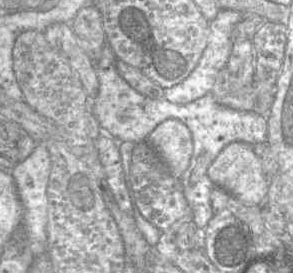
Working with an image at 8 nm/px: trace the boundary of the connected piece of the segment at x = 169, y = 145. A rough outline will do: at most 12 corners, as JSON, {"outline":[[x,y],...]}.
{"outline":[[166,119],[147,142],[180,179],[192,155],[192,137]]}

